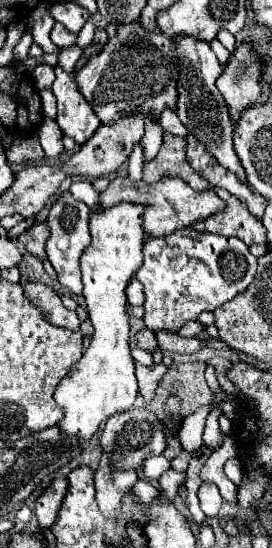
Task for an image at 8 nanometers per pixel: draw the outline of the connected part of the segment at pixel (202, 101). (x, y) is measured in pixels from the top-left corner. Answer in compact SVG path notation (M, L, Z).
M174 39L176 51L180 51L180 99L178 99L178 109L176 115L184 123L184 127L198 139L200 145L228 171L232 171L242 183L246 183L246 173L244 167L234 151L232 143L232 119L228 105L224 97L220 95L216 87L216 79L222 75L222 67L210 49L208 43L196 41L196 39Z

